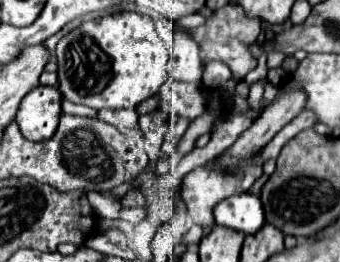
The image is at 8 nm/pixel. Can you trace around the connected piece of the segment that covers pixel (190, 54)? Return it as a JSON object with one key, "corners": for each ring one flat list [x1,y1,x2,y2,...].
{"corners":[[177,29,175,47,173,47,175,67,171,69,171,77,181,83,199,83,203,77,205,65,199,59,199,47,191,37,187,37,185,29]]}

